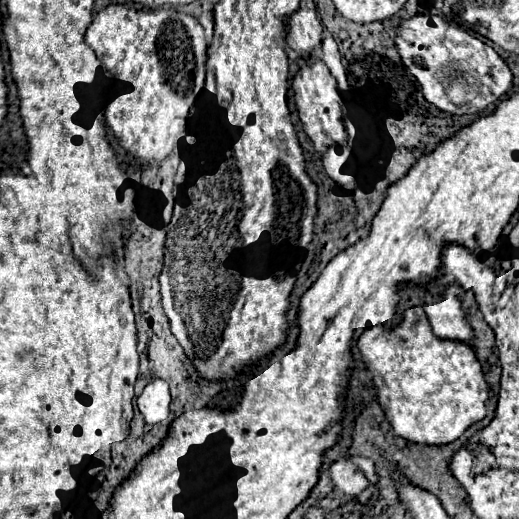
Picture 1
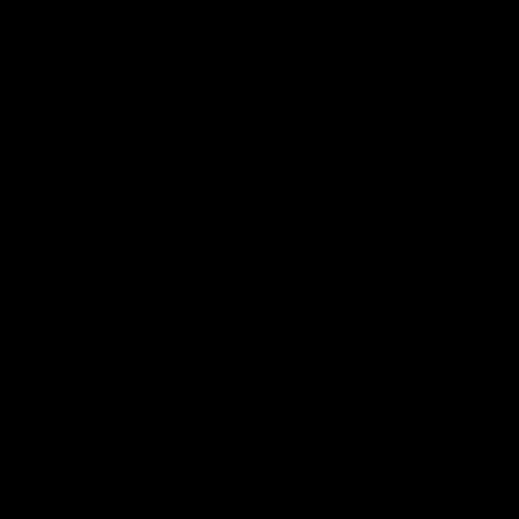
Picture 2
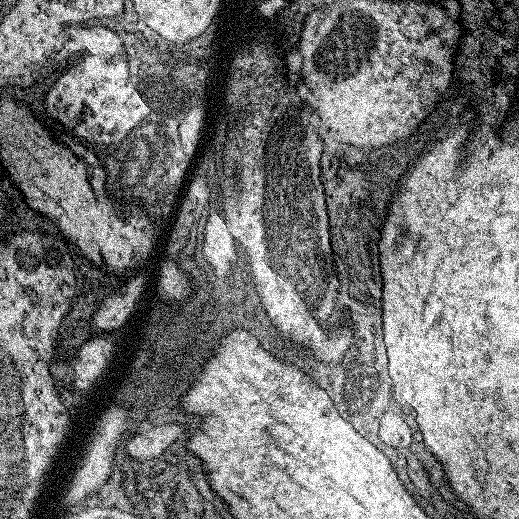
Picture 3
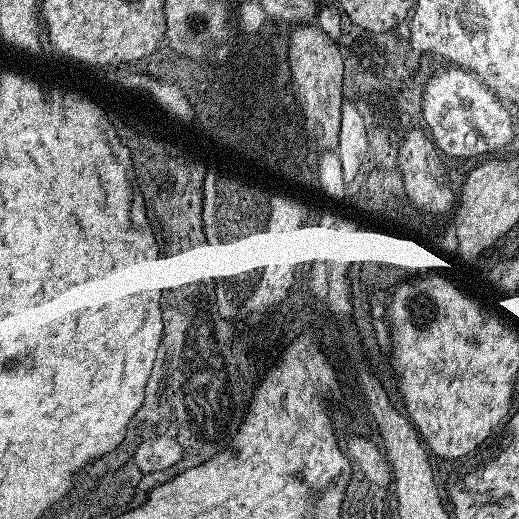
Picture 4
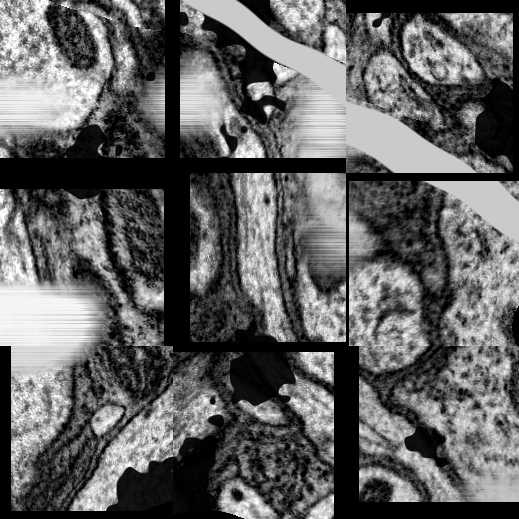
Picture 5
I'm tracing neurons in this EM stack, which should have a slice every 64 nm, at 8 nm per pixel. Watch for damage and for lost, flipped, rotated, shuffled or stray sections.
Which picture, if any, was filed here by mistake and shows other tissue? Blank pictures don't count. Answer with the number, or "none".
none

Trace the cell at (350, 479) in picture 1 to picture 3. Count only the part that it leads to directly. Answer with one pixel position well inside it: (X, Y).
(147, 445)

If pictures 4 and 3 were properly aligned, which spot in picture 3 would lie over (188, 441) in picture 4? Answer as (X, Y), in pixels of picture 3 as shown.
(373, 416)

